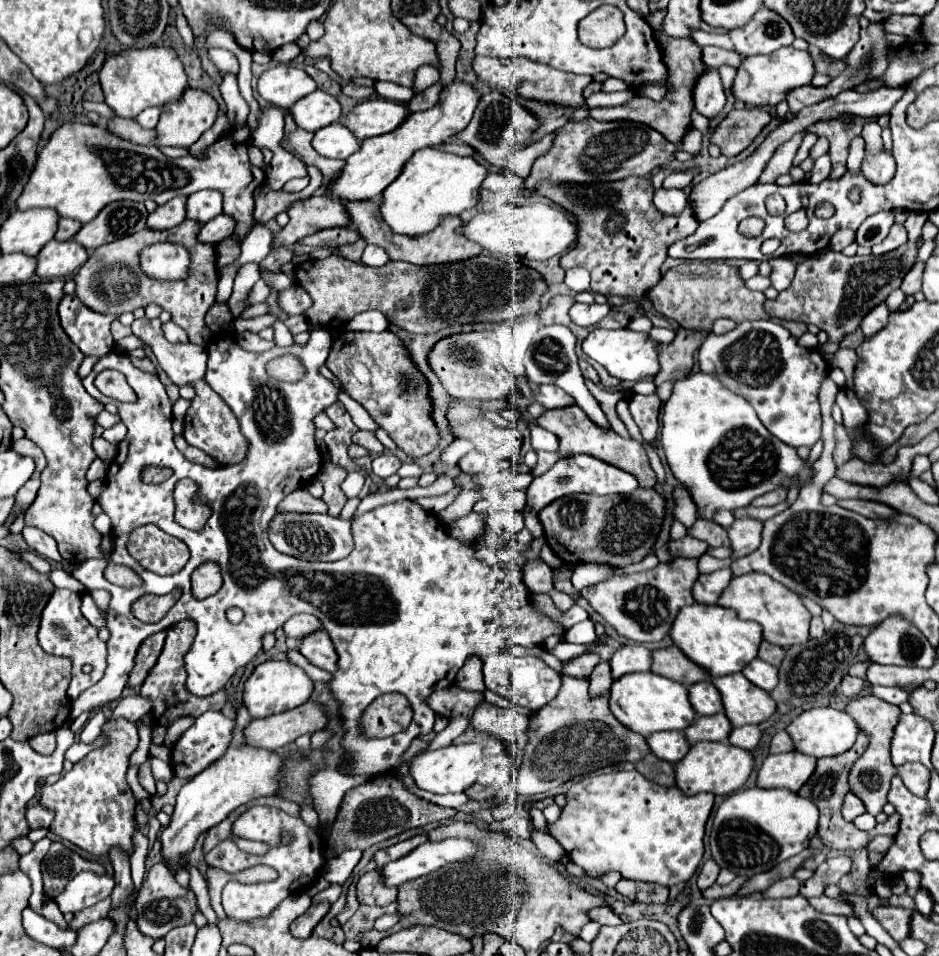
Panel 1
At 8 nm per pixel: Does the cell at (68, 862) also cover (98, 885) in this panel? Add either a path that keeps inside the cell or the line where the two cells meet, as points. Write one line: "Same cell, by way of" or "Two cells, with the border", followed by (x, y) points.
Two cells, with the border (55, 900), (56, 896), (59, 896), (61, 891), (64, 891), (68, 882), (76, 874), (85, 871), (94, 871), (99, 875), (106, 873)

